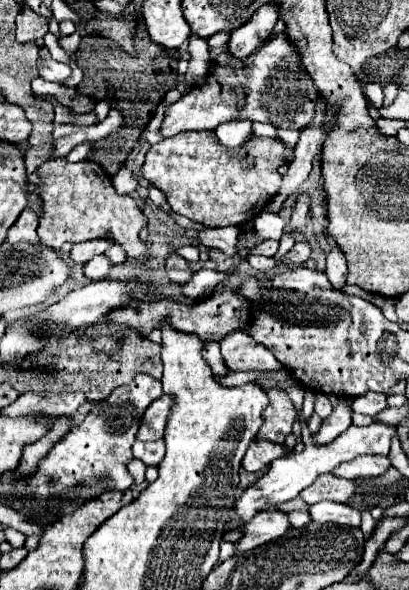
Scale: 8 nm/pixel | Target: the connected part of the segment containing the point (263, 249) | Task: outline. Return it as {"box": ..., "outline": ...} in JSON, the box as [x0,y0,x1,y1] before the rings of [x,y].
{"box":[247,239,279,257],"outline":[[[267,239],[267,241],[261,241],[259,245],[255,245],[253,249],[247,249],[249,255],[265,255],[265,257],[273,257],[277,253],[277,247],[279,247],[279,241],[273,241],[273,239]]]}

